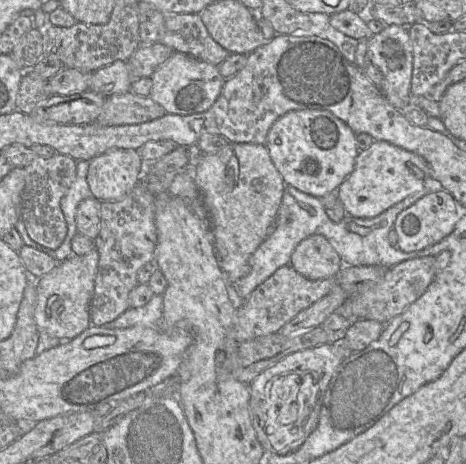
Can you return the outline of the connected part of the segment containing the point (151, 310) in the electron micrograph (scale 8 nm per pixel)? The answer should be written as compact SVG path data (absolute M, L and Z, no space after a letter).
M163 294L154 295L144 306L129 308L112 322L104 325L107 328L123 329L134 326L158 327L163 313Z

